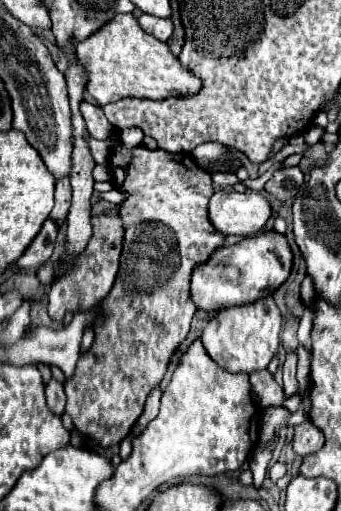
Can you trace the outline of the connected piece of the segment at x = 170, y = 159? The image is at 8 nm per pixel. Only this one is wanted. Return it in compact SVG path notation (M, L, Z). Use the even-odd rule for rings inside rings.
M115 140L109 154L109 170L113 174L115 188L127 194L127 198L117 206L117 216L125 228L121 266L111 292L101 302L101 312L95 320L93 346L79 358L73 376L65 382L65 412L73 418L73 426L85 438L95 440L103 448L117 446L131 432L143 412L143 404L151 388L163 380L169 356L187 336L187 332L169 332L169 312L191 314L191 270L195 264L205 262L211 252L221 248L225 238L211 226L207 216L207 202L215 192L211 174L197 166L191 154L173 154L161 148L149 150L143 144L129 148L121 140Z

